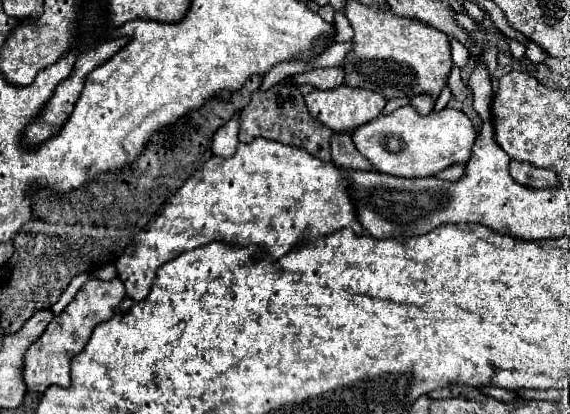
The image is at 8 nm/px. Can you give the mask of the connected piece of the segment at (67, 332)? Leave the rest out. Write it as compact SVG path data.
M118 277L112 281L98 281L98 279L86 281L80 287L80 291L76 293L76 297L66 305L64 313L54 317L50 321L50 325L46 327L46 331L24 353L22 377L24 377L28 391L44 393L50 385L68 387L68 383L70 383L70 361L84 349L94 327L108 321L114 315L114 309L120 305L124 295L126 295L124 285L120 283Z

